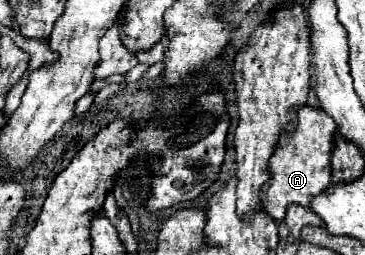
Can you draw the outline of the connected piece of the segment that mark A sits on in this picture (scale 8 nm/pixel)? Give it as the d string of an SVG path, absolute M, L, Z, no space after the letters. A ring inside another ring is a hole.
M303 106L297 110L297 130L293 134L283 134L279 146L271 158L273 178L269 188L261 194L263 210L275 220L281 222L285 218L289 204L299 204L309 208L311 198L317 192L323 192L331 184L331 152L337 134L337 124L323 110L315 110Z

